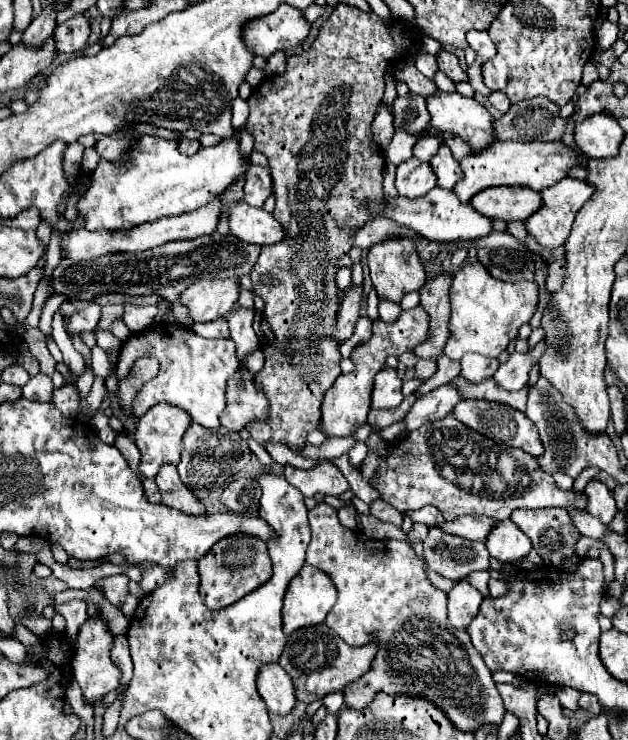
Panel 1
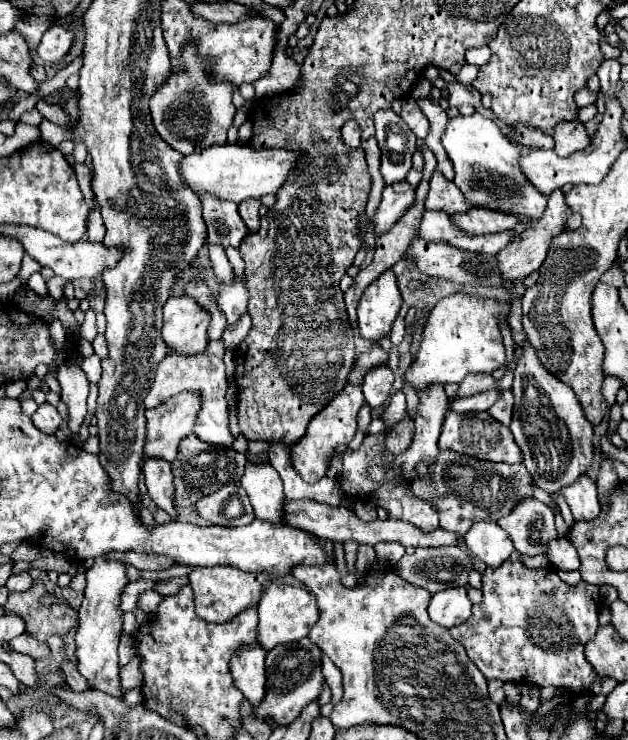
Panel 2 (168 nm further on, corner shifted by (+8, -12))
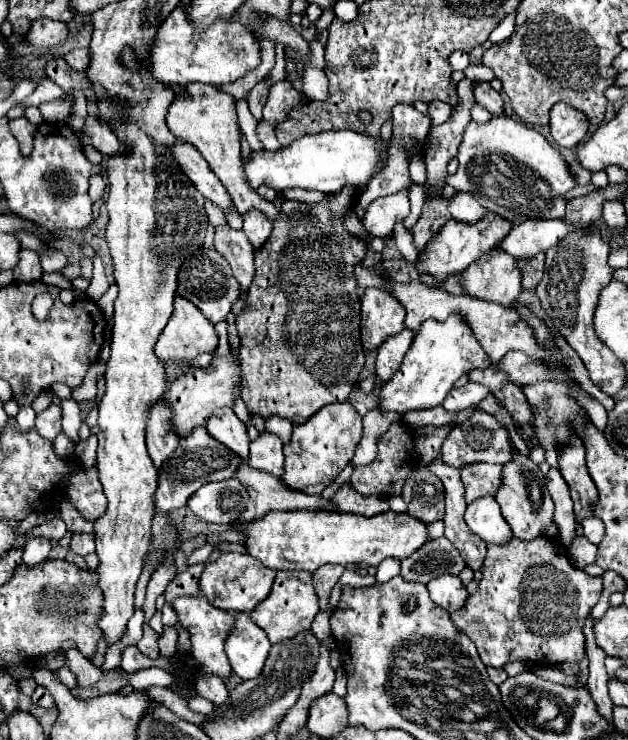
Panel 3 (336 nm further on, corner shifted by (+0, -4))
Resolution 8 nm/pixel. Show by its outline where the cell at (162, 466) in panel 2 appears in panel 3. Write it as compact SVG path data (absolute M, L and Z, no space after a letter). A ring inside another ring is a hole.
M156 402L150 410L150 424L146 424L146 444L154 466L160 470L174 454L178 446L178 436L170 428L170 408Z

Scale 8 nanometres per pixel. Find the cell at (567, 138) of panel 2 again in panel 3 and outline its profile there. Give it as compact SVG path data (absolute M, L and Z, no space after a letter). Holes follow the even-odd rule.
M556 104L550 112L550 132L562 148L576 148L588 134L588 120L576 108Z

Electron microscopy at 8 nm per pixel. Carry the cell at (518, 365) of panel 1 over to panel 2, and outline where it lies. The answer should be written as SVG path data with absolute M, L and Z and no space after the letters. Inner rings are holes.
M488 390L482 394L474 394L474 396L466 396L466 400L456 400L450 410L462 414L462 412L486 412L496 400L498 400L500 392L498 390Z

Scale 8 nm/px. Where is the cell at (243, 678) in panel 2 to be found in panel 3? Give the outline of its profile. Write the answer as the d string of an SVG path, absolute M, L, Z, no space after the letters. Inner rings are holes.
M246 612L236 614L236 626L226 640L226 654L232 670L242 680L258 678L266 656L270 652L270 640L260 626L256 626Z

